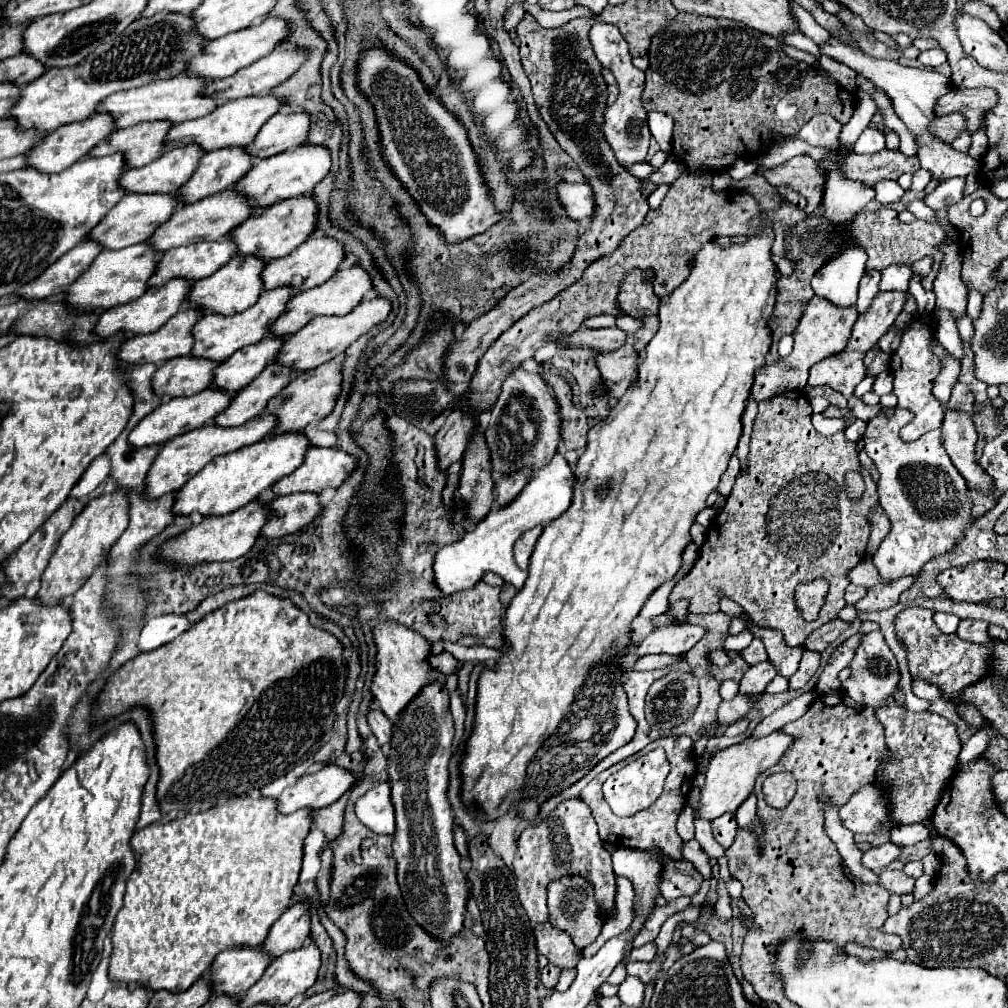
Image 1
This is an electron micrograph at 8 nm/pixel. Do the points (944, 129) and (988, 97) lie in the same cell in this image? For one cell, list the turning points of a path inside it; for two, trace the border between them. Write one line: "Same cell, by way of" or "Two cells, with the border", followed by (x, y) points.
Two cells, with the border (936, 117), (946, 116), (947, 114), (955, 112), (961, 113), (967, 119), (968, 132)

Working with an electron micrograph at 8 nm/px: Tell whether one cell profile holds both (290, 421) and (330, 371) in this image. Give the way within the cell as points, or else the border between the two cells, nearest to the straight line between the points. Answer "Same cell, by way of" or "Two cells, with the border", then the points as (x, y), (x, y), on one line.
Same cell, by way of (292, 415)

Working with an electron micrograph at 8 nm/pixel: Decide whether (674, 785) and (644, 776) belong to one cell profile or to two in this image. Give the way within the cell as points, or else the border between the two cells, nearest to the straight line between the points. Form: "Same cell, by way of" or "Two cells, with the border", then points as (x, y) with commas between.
Two cells, with the border (632, 814), (646, 810), (657, 800), (662, 794), (665, 780), (669, 775), (670, 764), (665, 750), (662, 748), (655, 749)

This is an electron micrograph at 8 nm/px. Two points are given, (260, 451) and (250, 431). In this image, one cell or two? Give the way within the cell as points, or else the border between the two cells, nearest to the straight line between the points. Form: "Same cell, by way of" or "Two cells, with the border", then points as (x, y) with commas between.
Two cells, with the border (187, 483), (198, 474), (198, 471), (203, 470), (217, 456), (240, 450), (255, 442), (260, 442), (263, 438), (272, 436), (275, 432)

